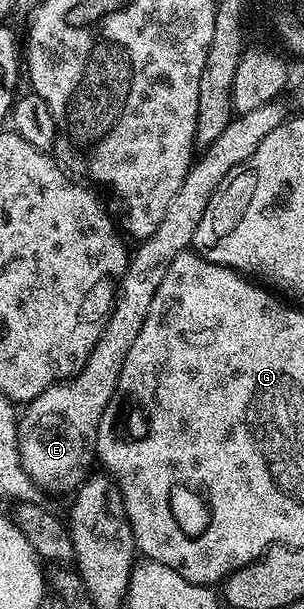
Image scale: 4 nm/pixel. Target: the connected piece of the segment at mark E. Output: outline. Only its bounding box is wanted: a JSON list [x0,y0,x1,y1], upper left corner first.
[17,101,287,493]

